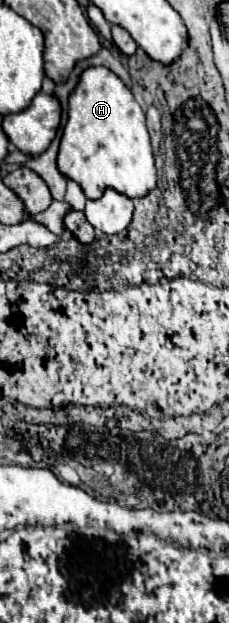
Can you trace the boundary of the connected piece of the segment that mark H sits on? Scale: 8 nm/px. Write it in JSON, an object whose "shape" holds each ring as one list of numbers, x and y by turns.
{"shape":[[106,67,86,69,76,91,70,95,58,169,76,181,88,199,100,199,106,189,114,189,130,199,142,199,156,189,156,161,144,111,132,91]]}

